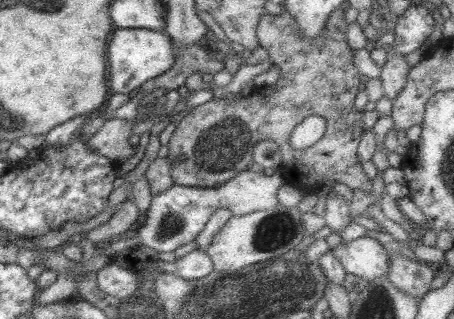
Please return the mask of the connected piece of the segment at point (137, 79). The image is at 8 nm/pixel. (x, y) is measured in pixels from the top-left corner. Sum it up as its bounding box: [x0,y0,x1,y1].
[107,29,173,95]

